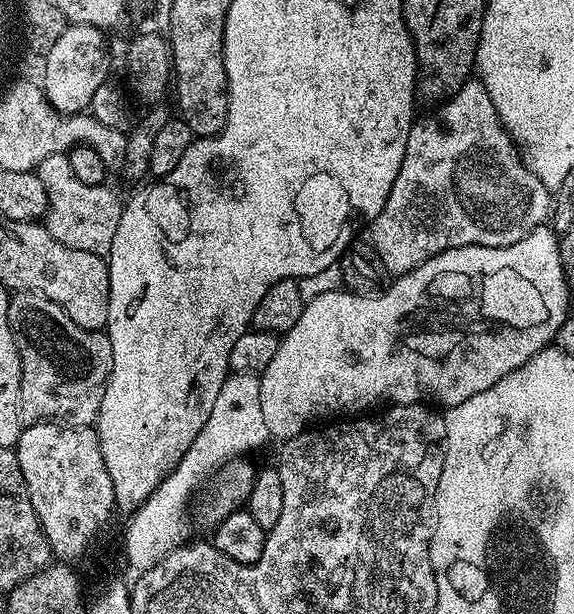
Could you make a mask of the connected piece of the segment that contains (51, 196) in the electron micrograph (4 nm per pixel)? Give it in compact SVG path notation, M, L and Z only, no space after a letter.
M66 154L45 156L37 173L41 184L45 184L45 225L49 236L53 236L53 240L61 240L61 244L74 250L93 252L100 256L110 255L113 236L117 232L117 223L121 221L121 212L125 205L124 199L119 199L110 190L110 185L81 184L81 180L73 176L73 168L69 168Z

